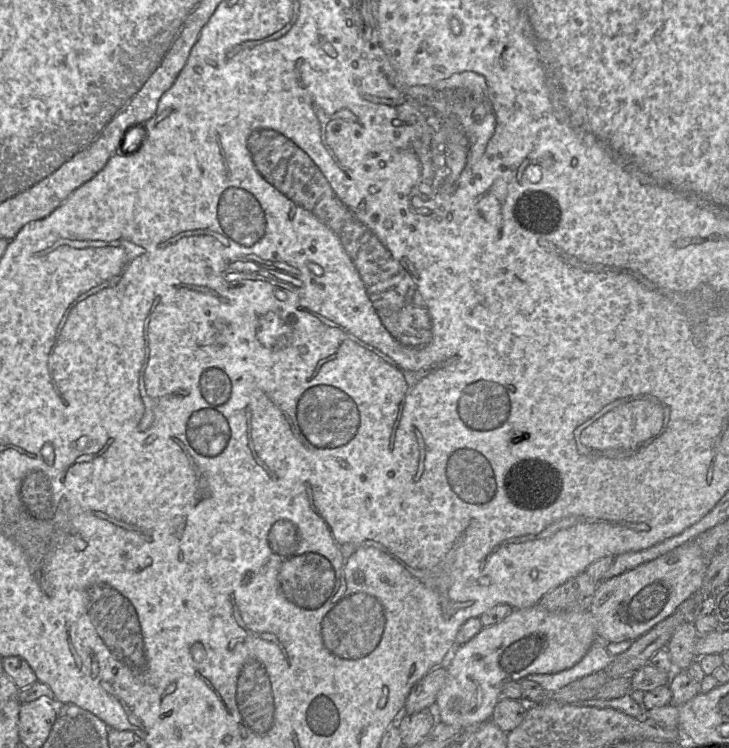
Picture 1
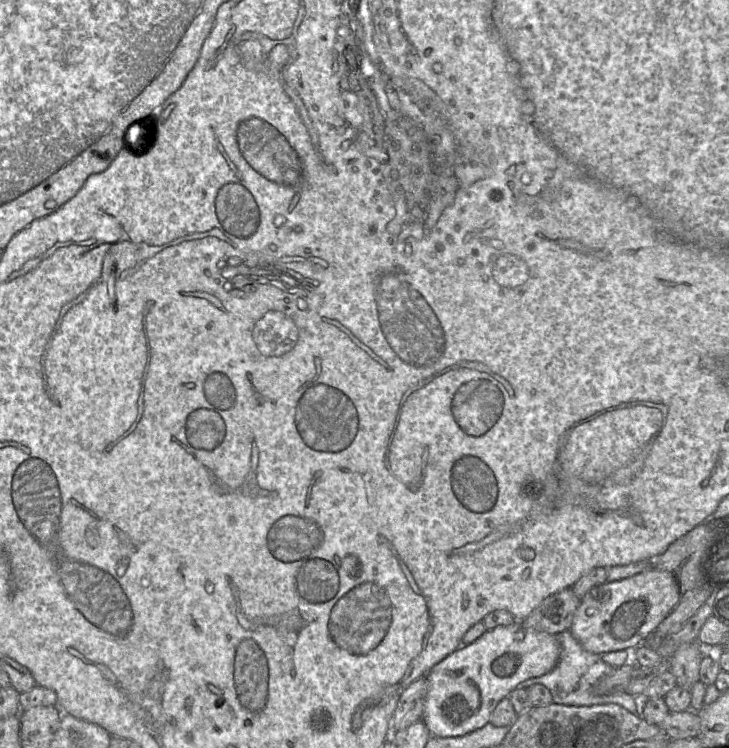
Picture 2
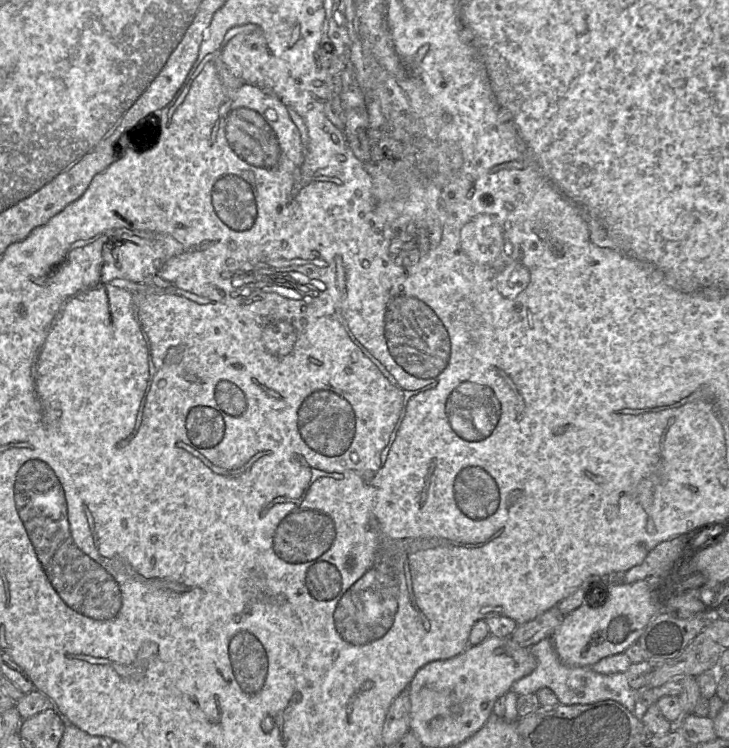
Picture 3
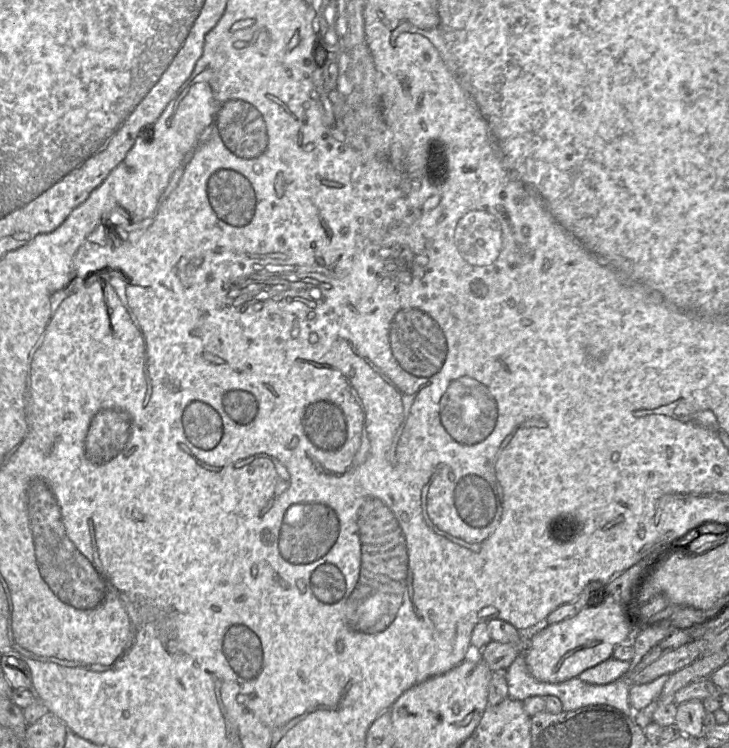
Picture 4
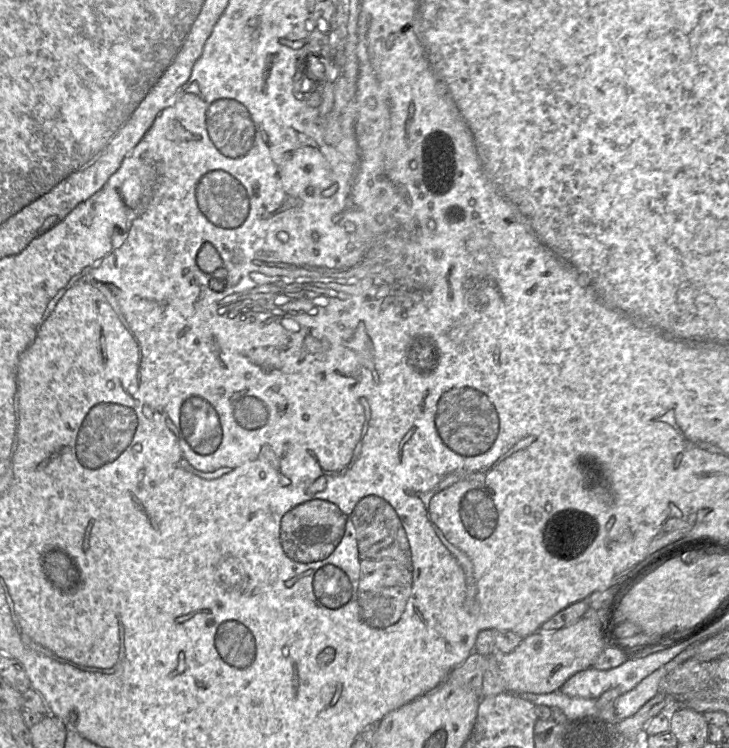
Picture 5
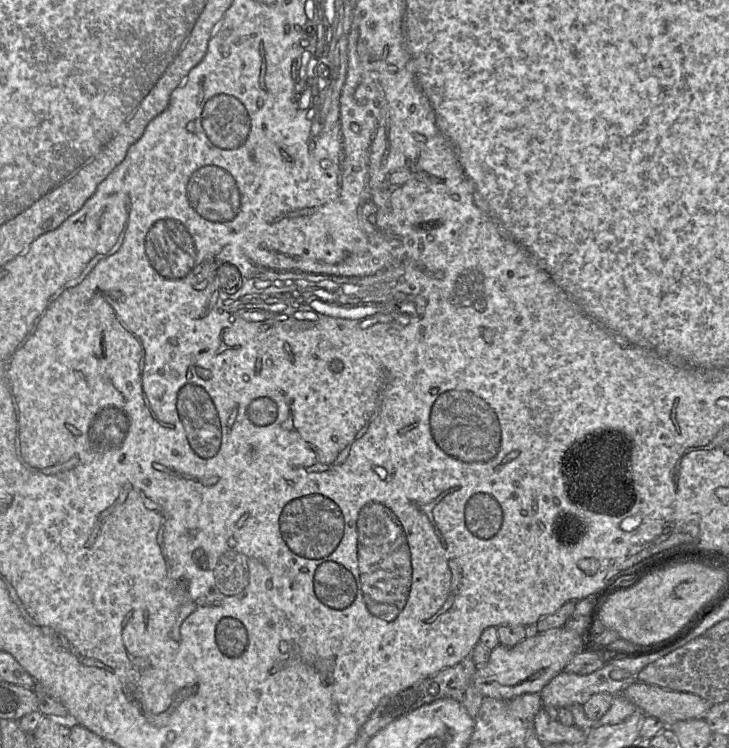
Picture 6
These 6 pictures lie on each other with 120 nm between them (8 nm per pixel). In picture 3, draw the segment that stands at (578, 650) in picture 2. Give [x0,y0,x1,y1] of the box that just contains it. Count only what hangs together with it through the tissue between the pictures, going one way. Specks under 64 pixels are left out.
[510,637,638,713]

